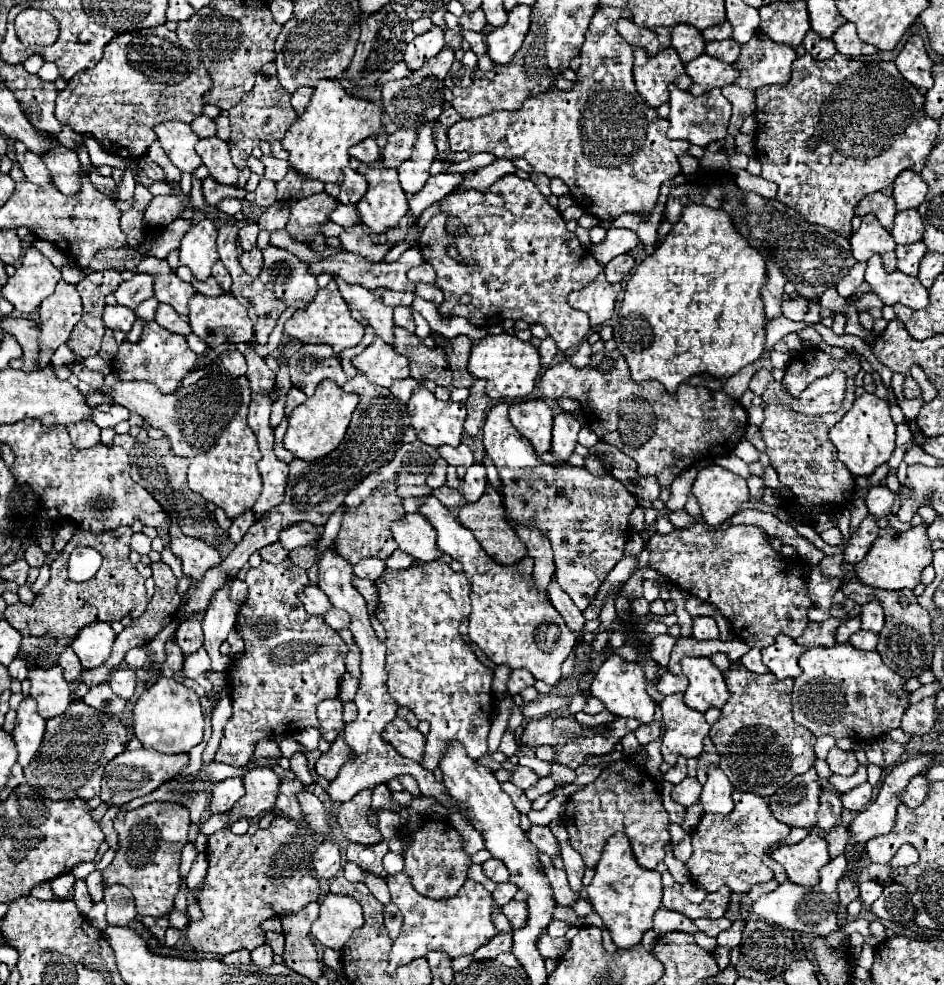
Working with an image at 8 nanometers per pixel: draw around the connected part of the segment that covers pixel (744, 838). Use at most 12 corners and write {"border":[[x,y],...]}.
{"border":[[754,793],[692,831],[690,879],[748,893],[774,873],[768,847],[790,833]]}

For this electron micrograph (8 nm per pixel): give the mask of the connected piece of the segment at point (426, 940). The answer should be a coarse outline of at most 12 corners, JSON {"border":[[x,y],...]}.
{"border":[[386,879],[404,925],[390,969],[442,951],[472,955],[498,935],[498,905],[466,879],[452,899]]}

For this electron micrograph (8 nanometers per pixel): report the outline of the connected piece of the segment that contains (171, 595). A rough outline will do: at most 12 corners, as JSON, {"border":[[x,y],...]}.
{"border":[[152,563],[156,591],[100,667],[80,683],[108,681],[128,649],[148,645],[174,619],[180,595],[166,563]]}

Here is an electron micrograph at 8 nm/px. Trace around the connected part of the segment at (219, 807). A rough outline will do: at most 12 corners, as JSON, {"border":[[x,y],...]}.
{"border":[[242,779],[214,785],[208,809],[228,813],[242,797]]}

